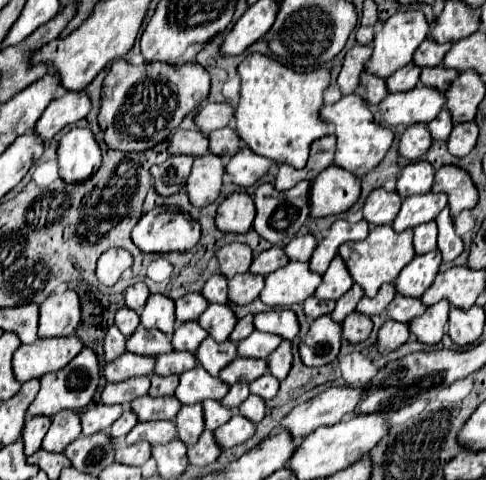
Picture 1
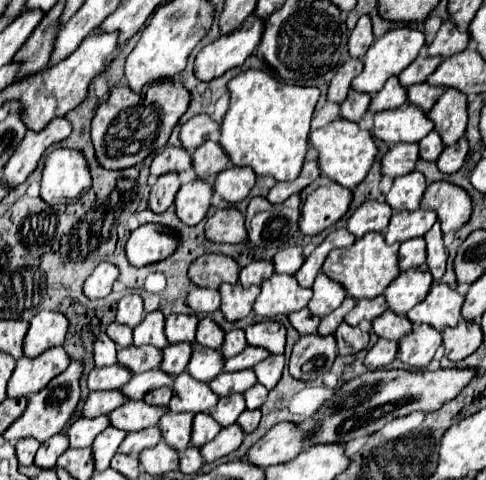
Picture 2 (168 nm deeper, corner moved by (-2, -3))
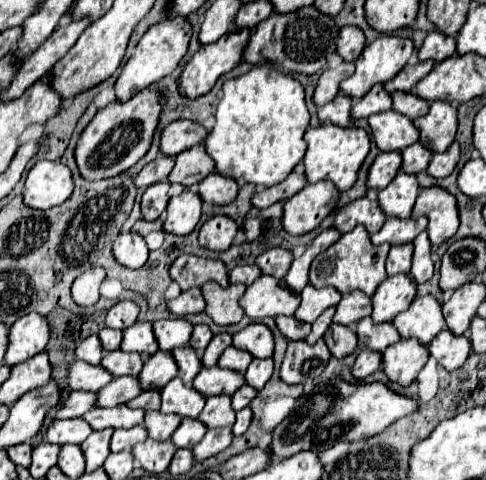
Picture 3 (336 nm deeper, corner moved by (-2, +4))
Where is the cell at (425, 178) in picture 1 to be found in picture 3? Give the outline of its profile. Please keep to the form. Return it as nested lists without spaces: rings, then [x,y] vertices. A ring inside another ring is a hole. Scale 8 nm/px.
[[[397,173],[397,177],[379,191],[379,207],[387,217],[407,219],[413,211],[419,193],[417,177],[407,177],[407,173]]]

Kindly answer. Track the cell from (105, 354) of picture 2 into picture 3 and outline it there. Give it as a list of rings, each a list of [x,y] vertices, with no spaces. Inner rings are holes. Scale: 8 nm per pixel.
[[[97,335],[87,337],[87,339],[81,341],[81,343],[77,345],[77,349],[75,349],[75,357],[81,359],[81,361],[87,361],[87,363],[91,363],[91,365],[99,365],[101,355],[103,355],[103,351],[101,351],[99,337],[97,337]]]

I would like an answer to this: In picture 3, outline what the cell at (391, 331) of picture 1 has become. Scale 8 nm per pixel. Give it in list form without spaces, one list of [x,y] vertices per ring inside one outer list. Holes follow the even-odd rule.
[[[361,351],[351,367],[351,375],[355,381],[363,381],[367,375],[371,375],[373,371],[379,369],[379,357],[381,353],[367,353],[367,351]]]

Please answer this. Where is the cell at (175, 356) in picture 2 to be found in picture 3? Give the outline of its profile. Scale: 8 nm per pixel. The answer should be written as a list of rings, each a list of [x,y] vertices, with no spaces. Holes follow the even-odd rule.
[[[157,351],[143,363],[143,369],[137,375],[137,381],[141,391],[149,391],[149,389],[161,391],[163,385],[167,385],[167,381],[171,381],[175,375],[177,375],[175,361],[171,361],[171,353]]]

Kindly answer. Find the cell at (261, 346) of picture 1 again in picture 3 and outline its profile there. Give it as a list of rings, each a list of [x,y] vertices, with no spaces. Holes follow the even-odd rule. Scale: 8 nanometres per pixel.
[[[225,349],[223,355],[219,357],[217,361],[217,367],[223,367],[223,369],[231,369],[231,371],[237,371],[237,373],[245,373],[247,365],[251,363],[251,355],[249,353],[243,353],[241,349]]]

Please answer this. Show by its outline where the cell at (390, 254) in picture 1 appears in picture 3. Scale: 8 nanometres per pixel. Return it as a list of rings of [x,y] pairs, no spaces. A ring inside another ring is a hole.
[[[357,225],[353,231],[341,235],[337,243],[333,243],[329,249],[325,249],[313,259],[309,271],[309,285],[313,285],[315,289],[335,287],[341,295],[351,293],[355,289],[371,295],[375,293],[379,283],[387,279],[387,271],[385,271],[387,253],[389,253],[389,245],[379,245],[379,247],[371,245],[369,233],[363,229],[363,225]]]

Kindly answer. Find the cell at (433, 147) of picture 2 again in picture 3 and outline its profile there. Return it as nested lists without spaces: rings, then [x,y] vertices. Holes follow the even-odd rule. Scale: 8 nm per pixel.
[[[419,143],[411,145],[411,149],[403,149],[401,155],[403,155],[401,171],[409,173],[409,175],[417,175],[417,173],[425,171],[429,165],[429,159],[431,159],[431,153],[427,153],[427,149],[423,149],[423,145],[419,145]]]

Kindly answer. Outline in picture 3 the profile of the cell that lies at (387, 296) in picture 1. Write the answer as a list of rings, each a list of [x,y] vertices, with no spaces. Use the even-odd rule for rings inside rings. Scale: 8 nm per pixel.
[[[351,291],[351,293],[343,295],[341,301],[337,303],[333,323],[353,327],[357,321],[361,321],[363,317],[369,317],[369,315],[371,315],[371,299],[365,293]]]

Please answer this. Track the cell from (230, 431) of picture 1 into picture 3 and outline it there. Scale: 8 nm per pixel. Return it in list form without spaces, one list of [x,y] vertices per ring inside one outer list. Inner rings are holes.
[[[209,429],[205,437],[193,447],[193,457],[197,461],[205,461],[227,449],[231,445],[231,439],[231,429]]]

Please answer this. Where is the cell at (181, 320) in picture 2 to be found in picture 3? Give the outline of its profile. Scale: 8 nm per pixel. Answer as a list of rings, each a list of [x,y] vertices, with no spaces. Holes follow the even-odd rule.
[[[165,319],[153,323],[153,335],[161,351],[171,351],[175,347],[187,345],[191,331],[193,327],[185,319]]]

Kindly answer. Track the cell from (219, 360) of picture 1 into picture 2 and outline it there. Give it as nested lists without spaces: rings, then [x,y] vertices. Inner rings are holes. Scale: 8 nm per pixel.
[[[197,342],[193,344],[193,356],[187,366],[187,372],[191,376],[195,376],[197,380],[203,380],[203,382],[211,382],[217,374],[223,372],[223,366],[225,366],[225,358],[219,350],[207,348]]]

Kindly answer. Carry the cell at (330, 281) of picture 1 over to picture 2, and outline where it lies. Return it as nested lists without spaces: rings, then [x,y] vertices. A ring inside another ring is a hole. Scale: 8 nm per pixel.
[[[321,272],[313,284],[313,298],[307,308],[311,310],[311,314],[323,318],[329,312],[333,312],[335,308],[339,308],[339,304],[343,302],[345,296],[347,296],[347,292],[343,290],[343,286],[339,282],[335,282],[333,278],[325,276],[325,272]]]

